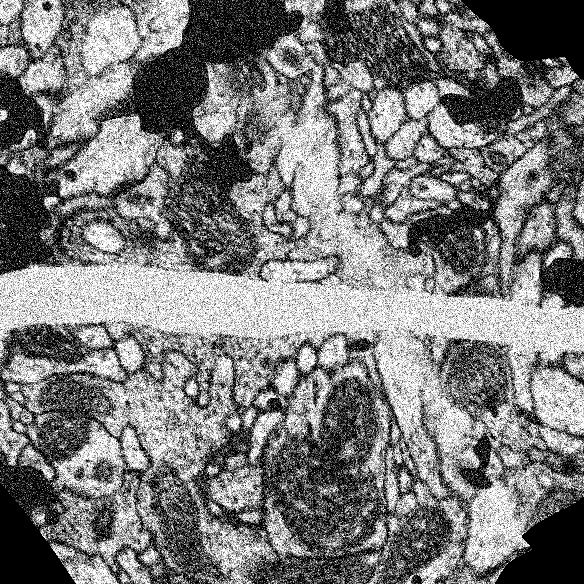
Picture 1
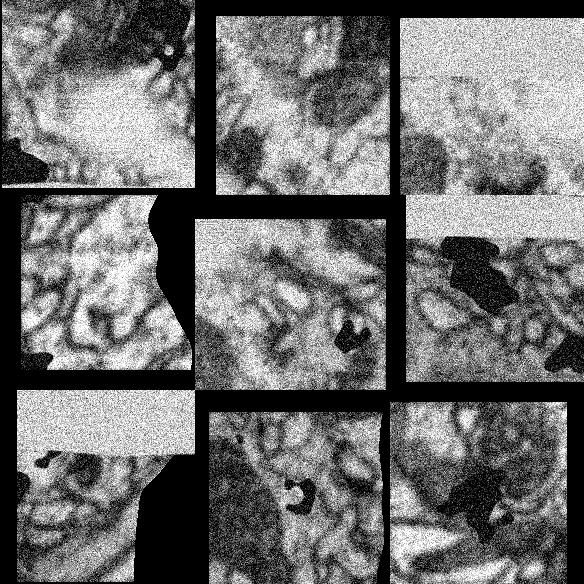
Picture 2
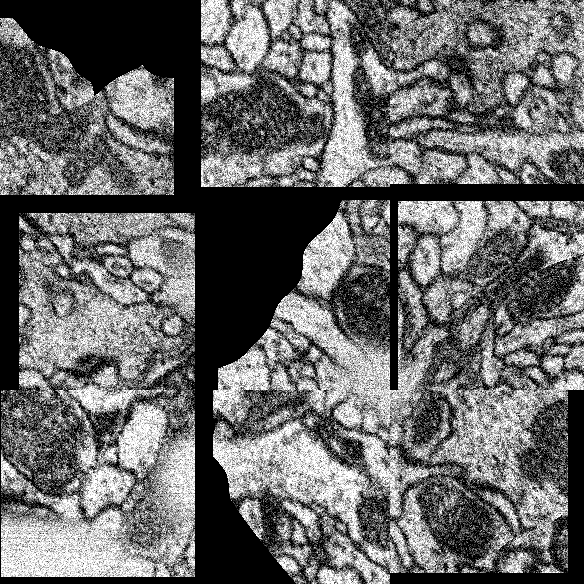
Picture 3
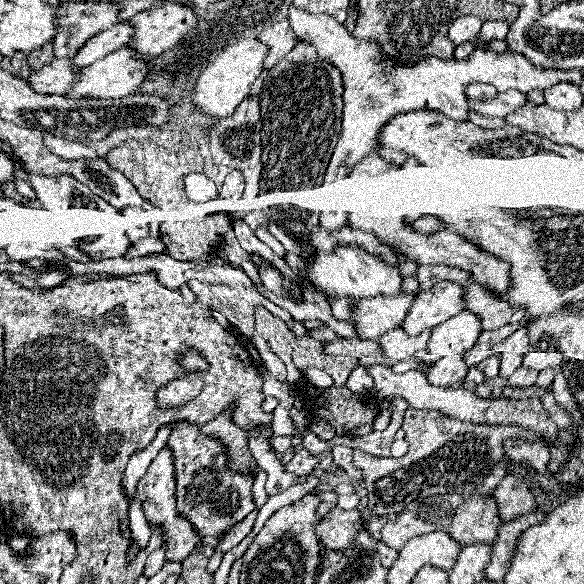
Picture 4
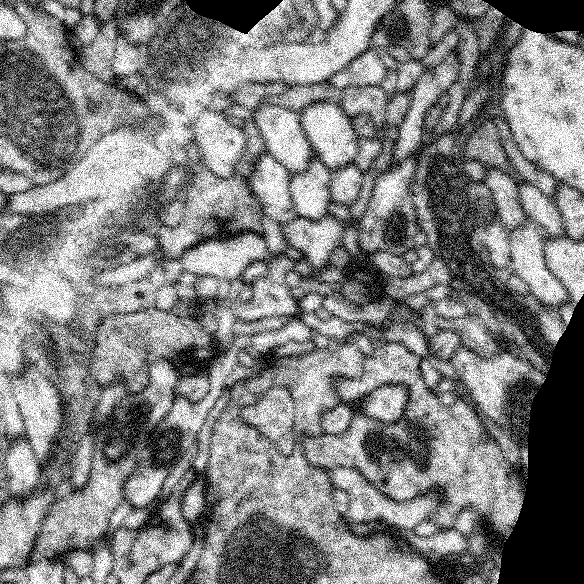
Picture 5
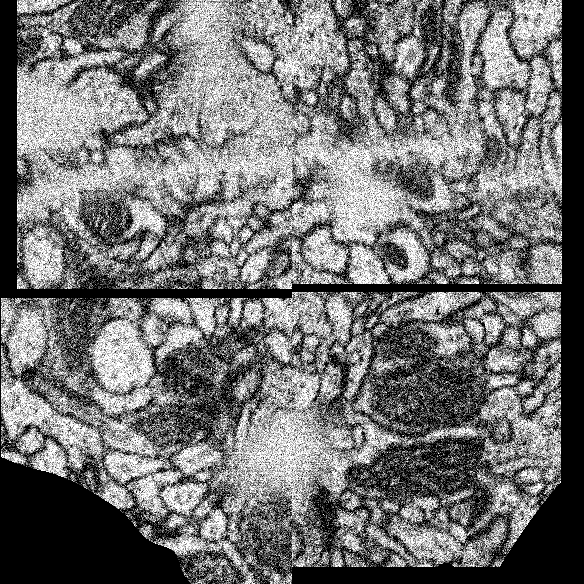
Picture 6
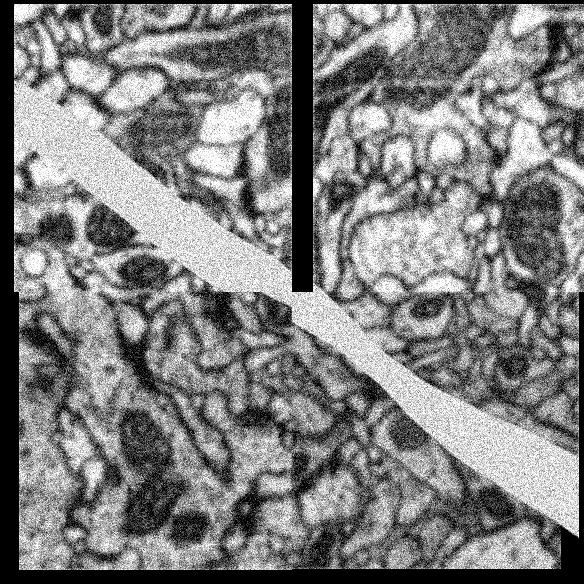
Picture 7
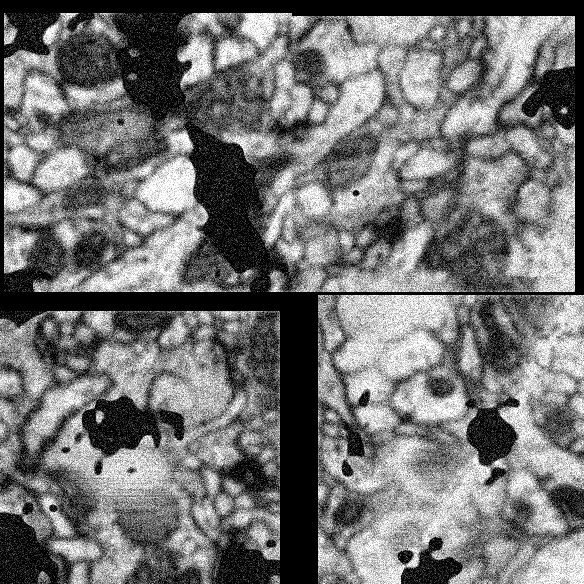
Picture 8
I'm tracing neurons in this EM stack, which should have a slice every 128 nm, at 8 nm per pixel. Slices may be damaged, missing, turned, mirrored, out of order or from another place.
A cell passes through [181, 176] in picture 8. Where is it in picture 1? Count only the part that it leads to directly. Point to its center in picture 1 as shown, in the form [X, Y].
[112, 35]

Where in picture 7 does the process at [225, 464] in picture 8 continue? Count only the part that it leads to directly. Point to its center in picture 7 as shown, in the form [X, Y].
[176, 363]

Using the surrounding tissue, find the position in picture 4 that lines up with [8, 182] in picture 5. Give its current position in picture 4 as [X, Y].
[346, 27]

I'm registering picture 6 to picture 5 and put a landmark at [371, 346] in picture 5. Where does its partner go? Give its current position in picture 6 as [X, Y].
[310, 77]

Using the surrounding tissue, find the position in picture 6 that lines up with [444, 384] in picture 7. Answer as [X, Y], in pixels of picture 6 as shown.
[442, 186]

